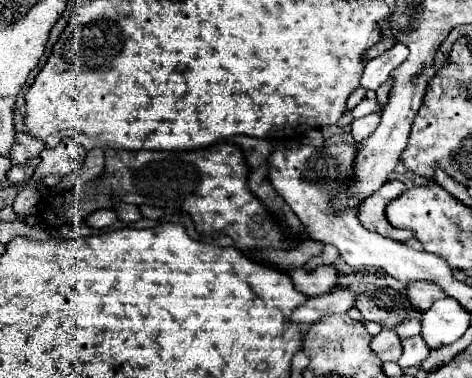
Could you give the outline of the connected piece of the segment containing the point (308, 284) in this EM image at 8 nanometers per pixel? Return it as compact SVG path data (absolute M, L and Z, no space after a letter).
M322 265L312 271L306 271L304 267L300 267L300 269L290 269L288 273L296 289L300 289L308 297L316 297L316 295L332 291L338 285L338 277L340 277L334 265Z

